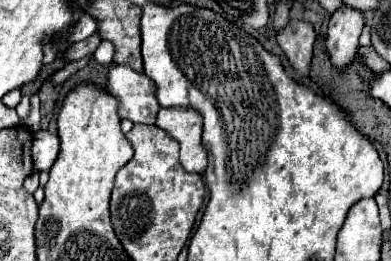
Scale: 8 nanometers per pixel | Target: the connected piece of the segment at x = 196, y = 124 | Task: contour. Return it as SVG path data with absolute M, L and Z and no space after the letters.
M166 107L160 109L156 125L180 143L180 163L190 173L204 173L208 155L202 147L202 115L194 109Z

